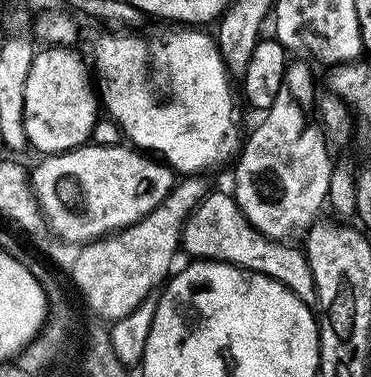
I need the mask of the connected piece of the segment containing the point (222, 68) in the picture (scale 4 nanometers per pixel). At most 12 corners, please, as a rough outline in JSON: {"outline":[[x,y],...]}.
{"outline":[[203,28],[108,31],[98,97],[177,174],[235,158],[238,93]]}

